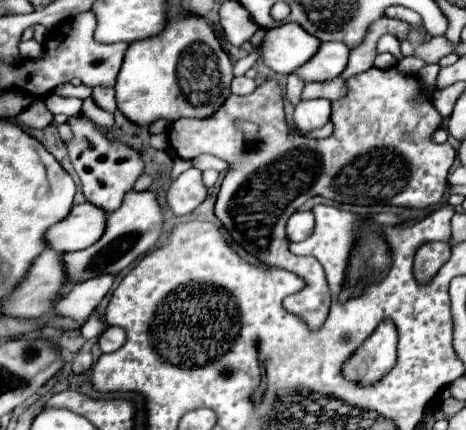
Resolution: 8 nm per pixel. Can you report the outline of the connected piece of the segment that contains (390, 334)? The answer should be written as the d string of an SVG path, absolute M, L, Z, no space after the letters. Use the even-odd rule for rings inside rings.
M391 321L379 323L375 333L345 361L343 373L351 381L375 383L395 365L397 329Z

